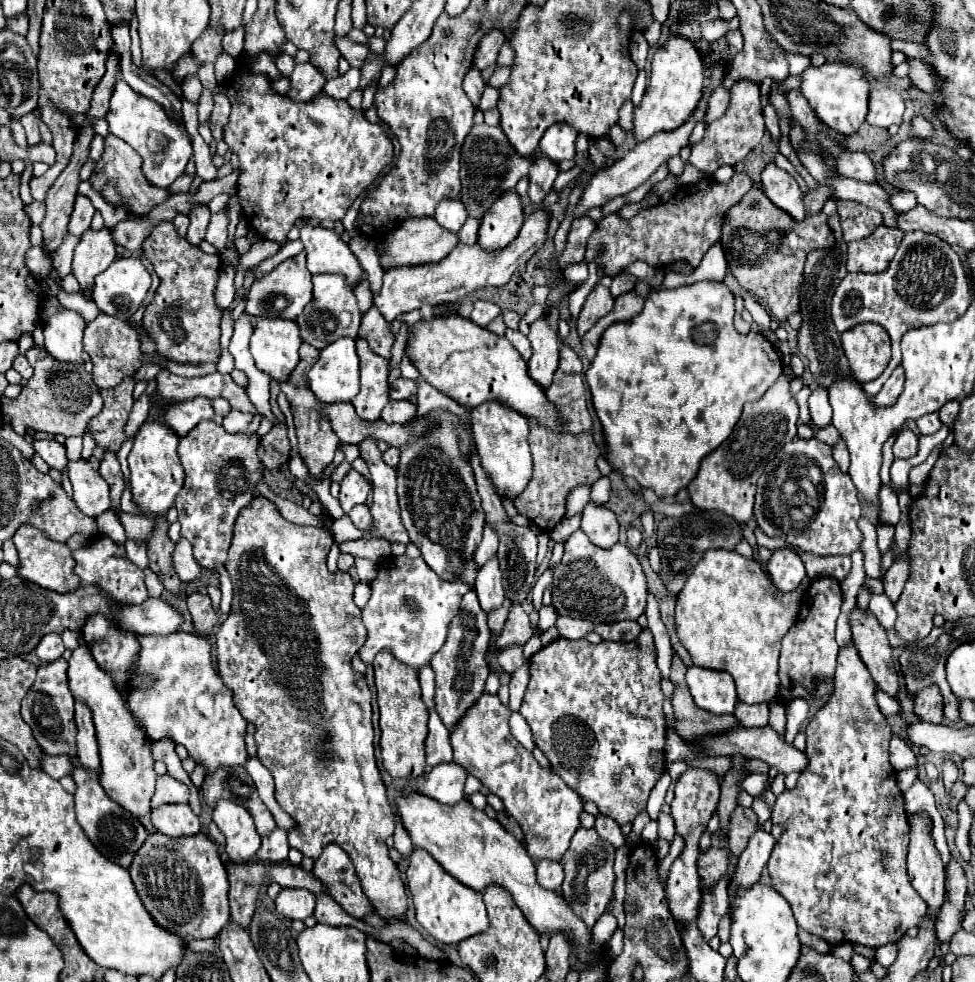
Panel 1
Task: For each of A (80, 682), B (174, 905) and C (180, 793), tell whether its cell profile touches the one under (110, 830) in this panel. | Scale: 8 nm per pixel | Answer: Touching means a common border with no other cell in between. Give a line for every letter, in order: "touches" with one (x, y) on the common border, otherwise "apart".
A: touches (116, 801)
B: touches (136, 851)
C: apart

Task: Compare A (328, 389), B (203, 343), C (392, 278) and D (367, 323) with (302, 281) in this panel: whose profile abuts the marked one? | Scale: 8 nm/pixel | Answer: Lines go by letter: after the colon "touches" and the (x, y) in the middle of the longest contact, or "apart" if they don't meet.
A: apart
B: apart
C: apart
D: apart

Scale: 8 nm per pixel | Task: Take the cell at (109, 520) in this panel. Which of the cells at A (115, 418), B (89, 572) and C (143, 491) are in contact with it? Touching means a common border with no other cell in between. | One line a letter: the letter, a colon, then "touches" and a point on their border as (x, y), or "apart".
A: apart
B: touches (110, 538)
C: apart

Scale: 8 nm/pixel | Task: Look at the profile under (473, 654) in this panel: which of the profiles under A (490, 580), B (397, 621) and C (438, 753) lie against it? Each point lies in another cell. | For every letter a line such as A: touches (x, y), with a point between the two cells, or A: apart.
A: touches (479, 602)
B: touches (448, 626)
C: touches (441, 719)

